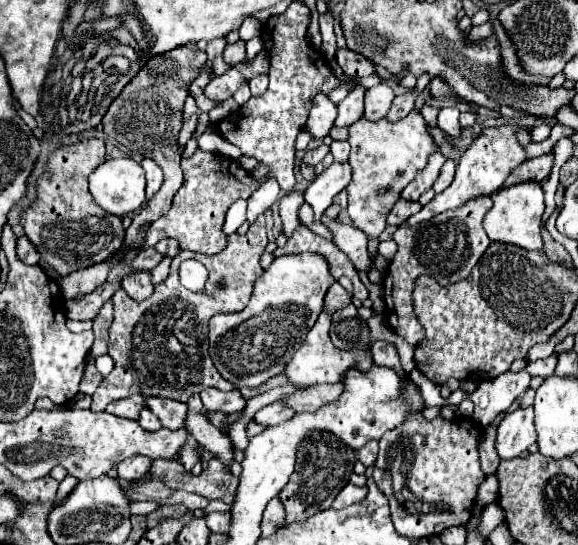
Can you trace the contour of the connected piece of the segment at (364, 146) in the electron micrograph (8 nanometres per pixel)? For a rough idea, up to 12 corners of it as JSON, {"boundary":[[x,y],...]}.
{"boundary":[[416,109],[350,125],[348,215],[378,237],[402,189],[438,151]]}

